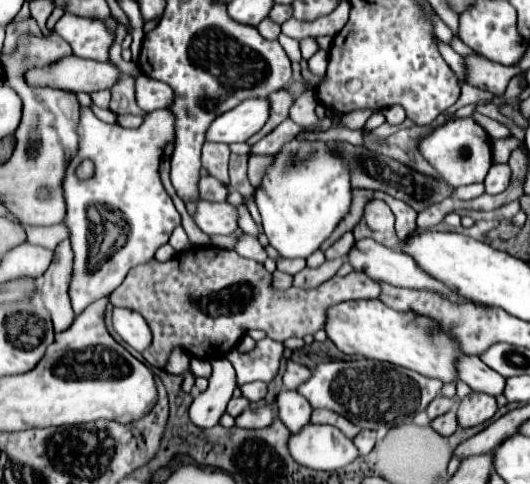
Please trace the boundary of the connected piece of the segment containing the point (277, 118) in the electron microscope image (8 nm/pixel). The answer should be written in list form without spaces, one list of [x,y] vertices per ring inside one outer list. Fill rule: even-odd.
[[[282,88],[282,90],[274,92],[274,94],[270,94],[270,104],[272,104],[272,114],[270,114],[266,126],[264,126],[258,134],[254,134],[254,136],[248,140],[248,144],[256,144],[260,138],[264,138],[266,134],[270,134],[278,124],[284,122],[284,120],[288,118],[288,112],[290,112],[292,104],[294,104],[294,98],[290,96],[288,88]]]

